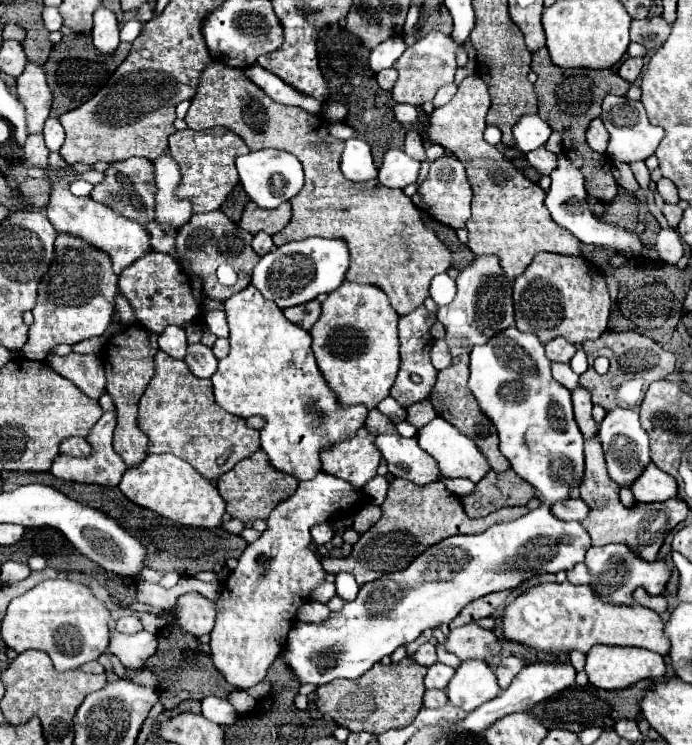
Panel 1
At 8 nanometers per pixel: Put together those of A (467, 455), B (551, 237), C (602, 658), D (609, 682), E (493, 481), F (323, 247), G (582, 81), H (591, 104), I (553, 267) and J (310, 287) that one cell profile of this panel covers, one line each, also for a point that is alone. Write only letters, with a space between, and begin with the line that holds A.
A
B
C D
E
F J
G H
I

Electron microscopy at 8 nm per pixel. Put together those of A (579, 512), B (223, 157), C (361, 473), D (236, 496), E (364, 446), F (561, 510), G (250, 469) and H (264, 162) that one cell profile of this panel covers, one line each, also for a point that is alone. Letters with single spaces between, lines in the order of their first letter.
A F
B
C E
D G
H

